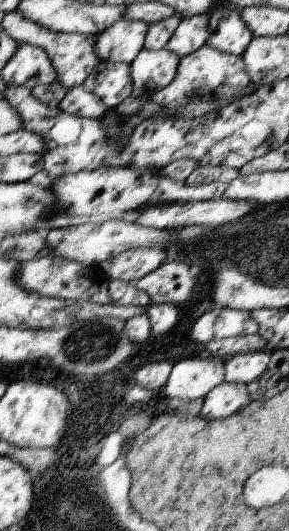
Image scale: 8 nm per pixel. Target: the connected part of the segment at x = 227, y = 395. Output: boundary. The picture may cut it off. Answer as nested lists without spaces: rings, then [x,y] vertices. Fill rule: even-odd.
[[[224,381],[221,385],[213,387],[203,398],[203,403],[200,407],[201,413],[199,415],[205,417],[205,419],[229,417],[235,411],[239,411],[243,405],[249,403],[247,395],[246,385]]]

